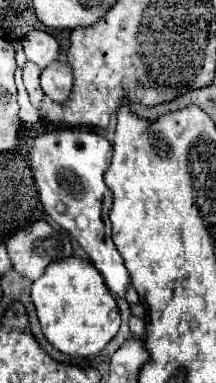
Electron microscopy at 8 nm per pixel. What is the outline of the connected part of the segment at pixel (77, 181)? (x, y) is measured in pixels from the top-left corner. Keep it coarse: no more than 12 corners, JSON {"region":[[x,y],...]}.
{"region":[[76,129],[36,137],[30,165],[46,213],[106,287],[130,275],[108,219],[112,145]]}

